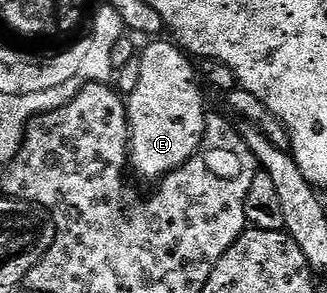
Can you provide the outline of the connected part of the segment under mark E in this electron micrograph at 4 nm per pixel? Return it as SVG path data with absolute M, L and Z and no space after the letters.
M152 40L148 44L151 46L142 50L141 79L126 98L127 123L131 127L129 165L151 183L181 168L199 150L209 112L208 106L203 106L204 90L192 58L174 40L163 40Z

